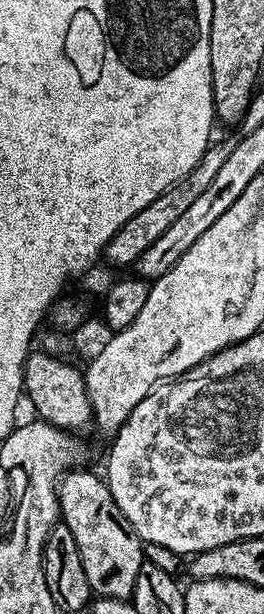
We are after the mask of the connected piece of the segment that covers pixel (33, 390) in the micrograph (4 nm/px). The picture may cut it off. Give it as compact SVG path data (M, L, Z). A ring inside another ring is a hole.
M31 352L26 358L22 383L25 396L30 396L30 405L41 420L55 425L58 429L79 431L91 424L94 412L86 390L86 379L81 368L69 365L69 360L53 357L51 353Z

